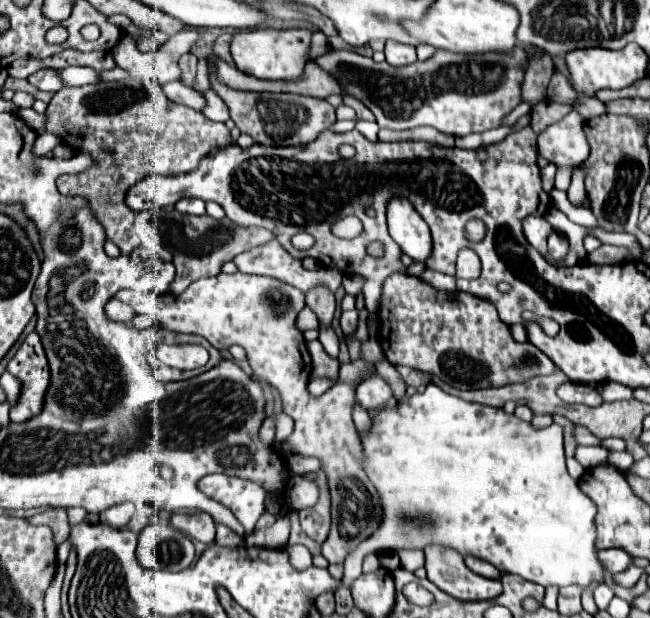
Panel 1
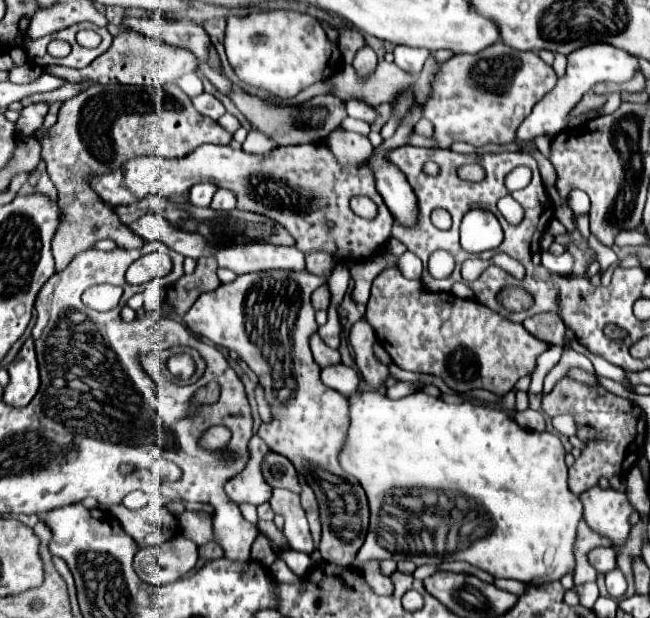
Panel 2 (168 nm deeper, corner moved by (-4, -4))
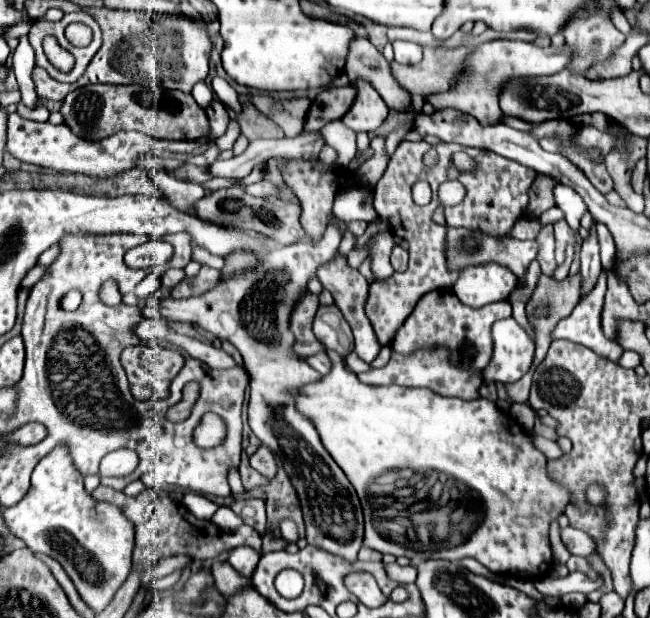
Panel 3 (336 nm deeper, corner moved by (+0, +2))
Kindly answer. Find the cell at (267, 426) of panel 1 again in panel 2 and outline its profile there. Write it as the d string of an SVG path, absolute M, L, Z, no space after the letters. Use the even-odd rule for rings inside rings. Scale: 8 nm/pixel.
M254 435L250 439L250 461L248 461L244 473L232 477L224 485L224 491L232 503L262 505L262 503L270 501L272 487L266 483L266 479L262 475L262 463L264 463L266 455L268 455L268 445L258 435Z

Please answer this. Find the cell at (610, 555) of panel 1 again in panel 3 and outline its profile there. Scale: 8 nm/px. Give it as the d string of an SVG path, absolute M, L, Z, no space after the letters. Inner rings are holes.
M564 527L564 529L560 529L560 537L572 555L586 557L594 551L594 543L592 543L592 539L588 539L588 535L584 535L584 531L578 531L574 527Z

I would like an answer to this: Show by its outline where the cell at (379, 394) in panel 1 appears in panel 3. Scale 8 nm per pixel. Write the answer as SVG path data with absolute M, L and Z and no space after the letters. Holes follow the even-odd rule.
M336 253L332 261L328 261L326 265L320 265L320 267L318 267L318 279L322 281L322 287L332 293L334 303L338 305L338 309L340 309L342 315L344 315L344 319L346 319L348 325L352 327L354 341L356 341L356 349L354 349L354 351L358 353L358 357L364 359L366 363L374 361L382 345L378 343L378 339L376 339L376 335L374 335L374 329L372 329L372 325L370 325L370 319L368 319L366 313L364 313L364 305L366 305L366 301L368 301L368 289L370 289L366 277L360 275L358 269L352 269L342 253Z

